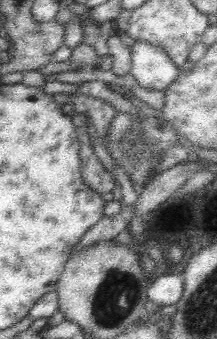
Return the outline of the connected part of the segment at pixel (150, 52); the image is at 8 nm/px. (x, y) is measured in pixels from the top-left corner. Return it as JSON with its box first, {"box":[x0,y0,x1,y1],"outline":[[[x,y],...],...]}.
{"box":[130,39,178,90],"outline":[[[136,39],[130,47],[131,75],[148,90],[164,90],[178,76],[178,67],[160,48]]]}

